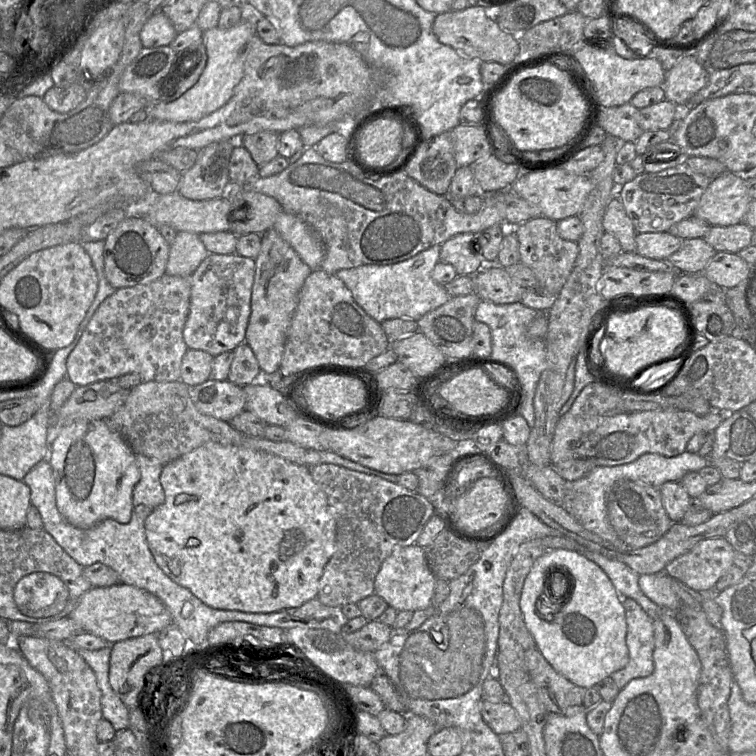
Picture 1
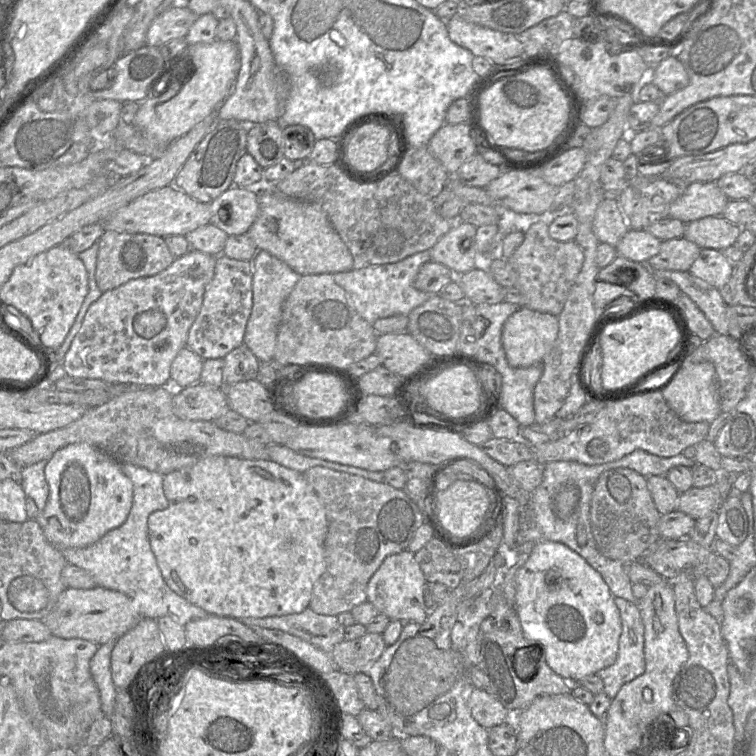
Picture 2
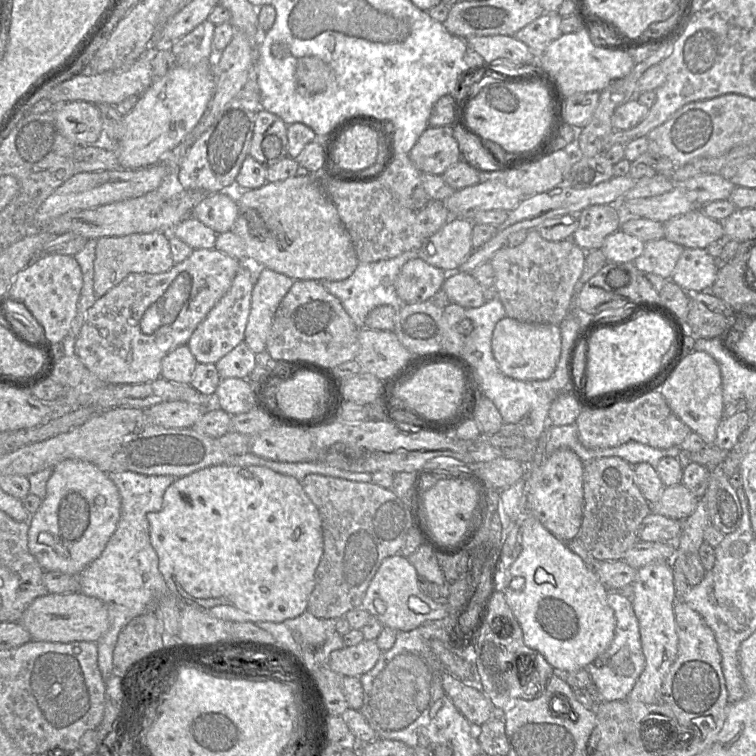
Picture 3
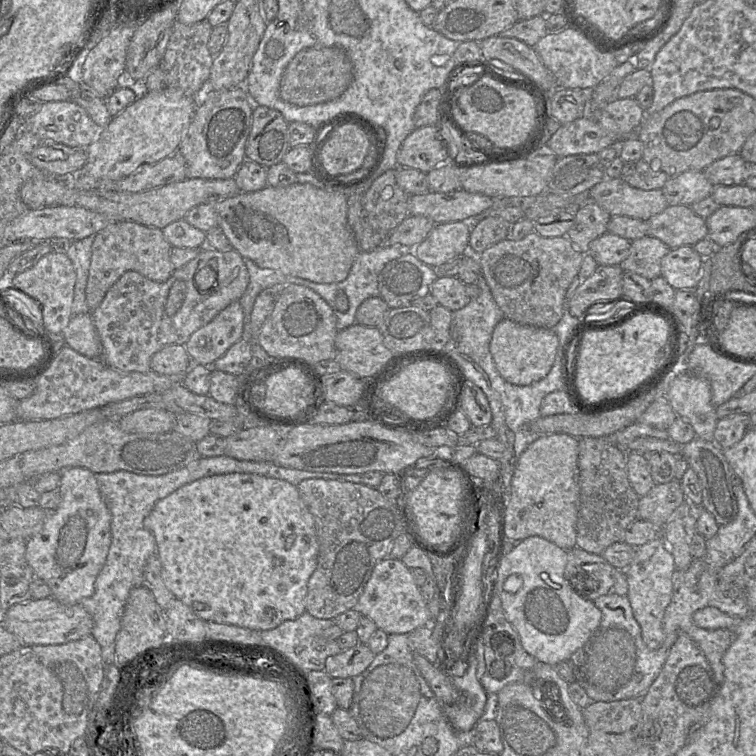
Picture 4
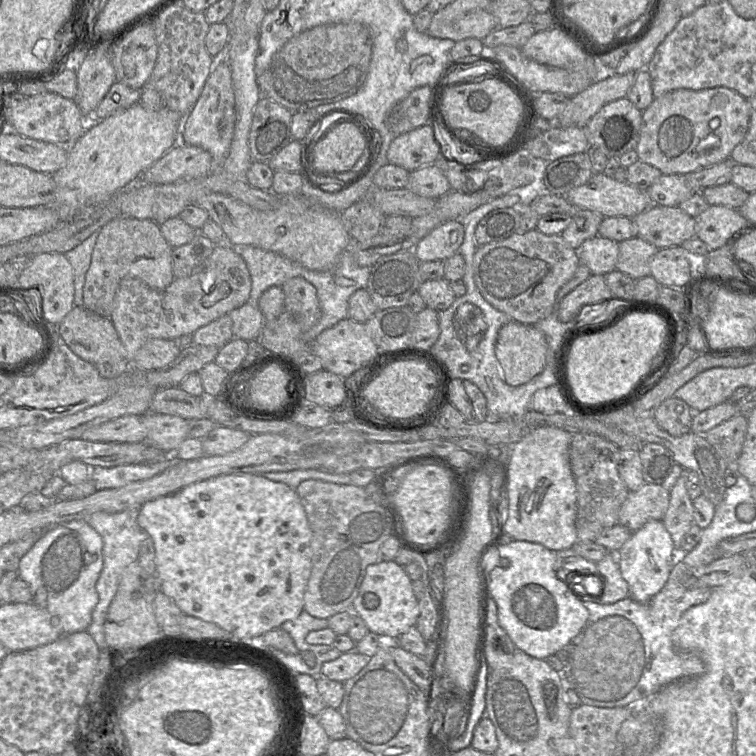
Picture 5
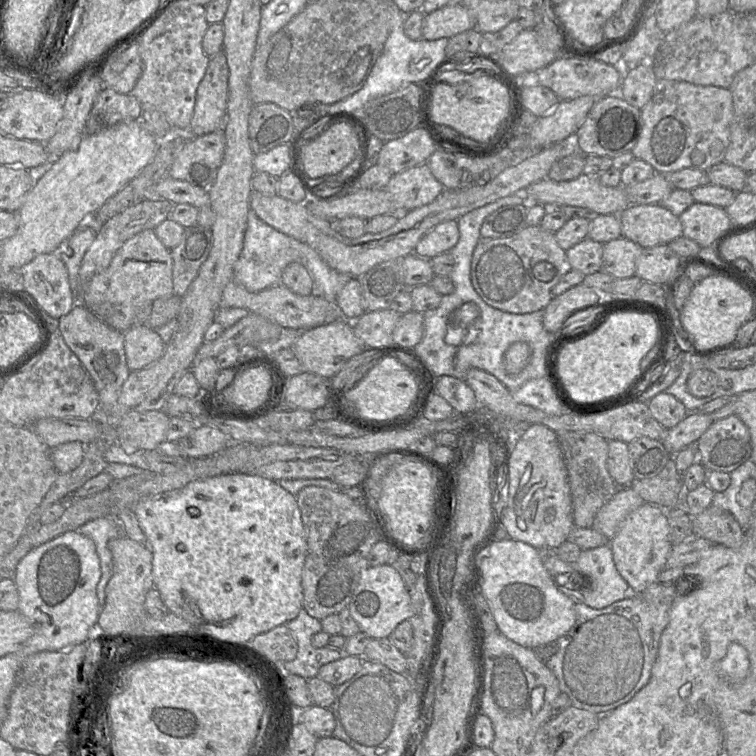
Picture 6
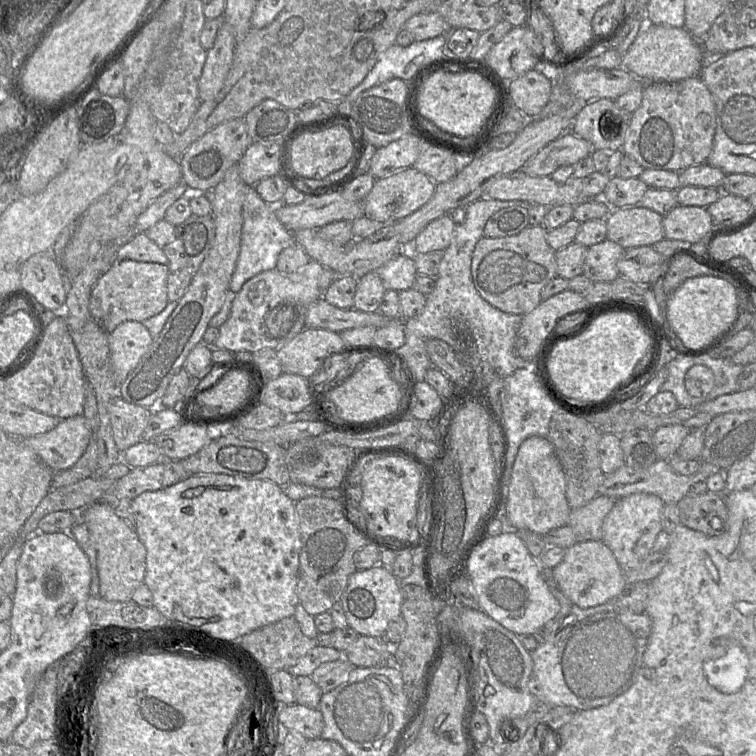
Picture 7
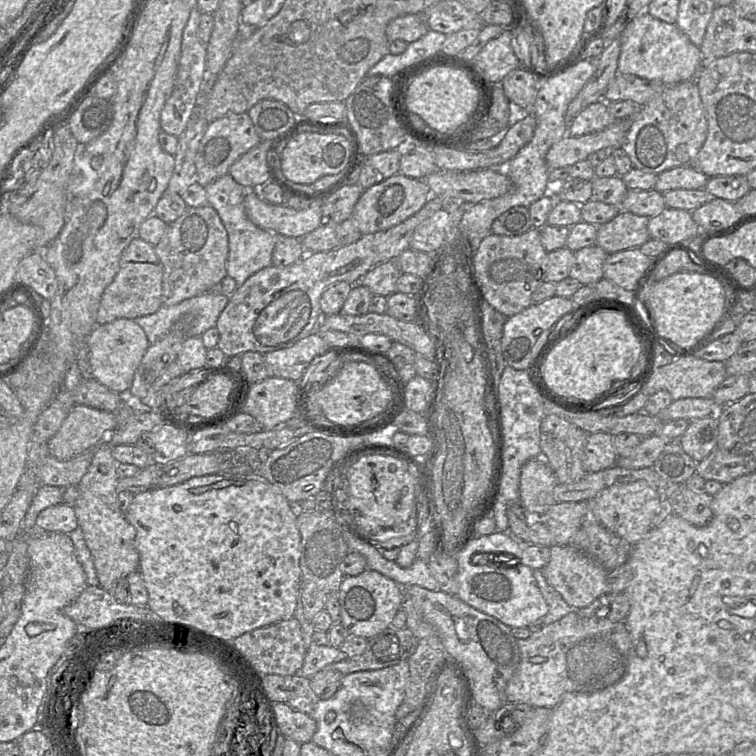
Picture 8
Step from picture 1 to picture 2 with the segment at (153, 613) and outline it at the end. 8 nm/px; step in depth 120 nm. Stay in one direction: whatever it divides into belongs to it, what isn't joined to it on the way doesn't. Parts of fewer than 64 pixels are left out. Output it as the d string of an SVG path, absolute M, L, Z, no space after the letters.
M95 586L92 589L66 588L59 595L52 610L40 621L50 630L52 636L85 639L99 646L110 640L118 640L139 619L138 612L125 594Z

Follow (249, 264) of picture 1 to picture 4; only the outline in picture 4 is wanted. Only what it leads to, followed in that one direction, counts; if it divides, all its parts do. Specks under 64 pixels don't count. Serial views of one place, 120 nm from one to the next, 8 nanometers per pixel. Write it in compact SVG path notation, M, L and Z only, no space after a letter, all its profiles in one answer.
M239 300L199 328L184 345L193 364L211 367L243 337L245 316Z

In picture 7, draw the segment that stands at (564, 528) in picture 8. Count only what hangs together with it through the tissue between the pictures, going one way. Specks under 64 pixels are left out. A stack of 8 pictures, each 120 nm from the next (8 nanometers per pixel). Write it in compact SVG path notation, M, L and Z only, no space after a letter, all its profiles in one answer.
M598 495L586 505L570 511L568 524L574 529L578 540L602 540L602 525L605 517L608 515L616 502L616 498Z

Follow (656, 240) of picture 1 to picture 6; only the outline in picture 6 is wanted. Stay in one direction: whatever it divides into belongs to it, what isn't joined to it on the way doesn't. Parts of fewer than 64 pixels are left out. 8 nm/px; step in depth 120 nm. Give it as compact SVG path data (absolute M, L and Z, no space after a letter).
M586 238L566 251L573 270L585 276L596 273L602 267L603 244Z

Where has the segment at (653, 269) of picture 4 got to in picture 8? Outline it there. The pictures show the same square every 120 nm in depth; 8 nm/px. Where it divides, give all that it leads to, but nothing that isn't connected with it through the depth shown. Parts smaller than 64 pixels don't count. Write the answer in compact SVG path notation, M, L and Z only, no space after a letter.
M592 245L578 250L575 262L570 270L570 278L584 285L594 285L604 278L603 265L608 253L598 245Z

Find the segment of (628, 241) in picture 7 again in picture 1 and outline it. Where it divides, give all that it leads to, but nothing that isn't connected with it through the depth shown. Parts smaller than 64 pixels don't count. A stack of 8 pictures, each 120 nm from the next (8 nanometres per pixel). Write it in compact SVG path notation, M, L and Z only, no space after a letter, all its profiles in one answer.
M745 223L711 226L703 239L716 251L738 254L751 245L753 229Z

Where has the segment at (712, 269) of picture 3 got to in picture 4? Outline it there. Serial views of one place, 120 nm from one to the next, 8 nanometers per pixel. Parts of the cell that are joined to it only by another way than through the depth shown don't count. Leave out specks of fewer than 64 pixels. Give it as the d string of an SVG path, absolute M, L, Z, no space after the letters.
M693 247L671 249L661 261L661 277L677 290L696 289L704 258Z

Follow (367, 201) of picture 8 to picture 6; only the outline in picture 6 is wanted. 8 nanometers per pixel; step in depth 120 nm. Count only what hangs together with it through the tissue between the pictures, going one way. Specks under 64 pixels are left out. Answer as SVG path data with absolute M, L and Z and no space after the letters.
M426 163L394 174L383 189L397 203L397 213L428 205L445 190Z

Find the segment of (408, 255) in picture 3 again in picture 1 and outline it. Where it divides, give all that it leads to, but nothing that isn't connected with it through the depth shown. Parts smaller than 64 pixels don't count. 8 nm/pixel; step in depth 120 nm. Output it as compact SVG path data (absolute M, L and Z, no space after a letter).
M435 245L402 262L361 265L339 270L334 275L344 282L356 303L380 324L396 318L418 321L451 298L445 285L436 283L432 278L432 271L440 261L440 251L441 245Z

